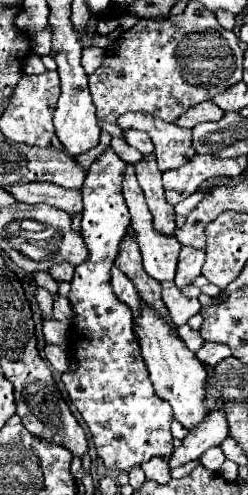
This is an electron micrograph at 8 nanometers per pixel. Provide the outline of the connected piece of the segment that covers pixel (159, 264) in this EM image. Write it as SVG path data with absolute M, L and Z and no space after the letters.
M129 164L129 168L125 170L125 182L123 182L123 196L125 196L125 202L127 202L127 208L129 208L129 214L131 214L131 228L135 230L135 240L139 244L139 250L143 254L143 266L145 266L145 272L159 280L159 282L167 282L167 280L173 280L175 276L175 268L177 268L177 252L181 248L181 244L177 242L175 236L165 236L161 232L157 232L153 228L153 222L151 222L151 216L149 216L149 210L147 210L147 204L145 204L145 196L137 184L137 178L133 176L133 164Z

